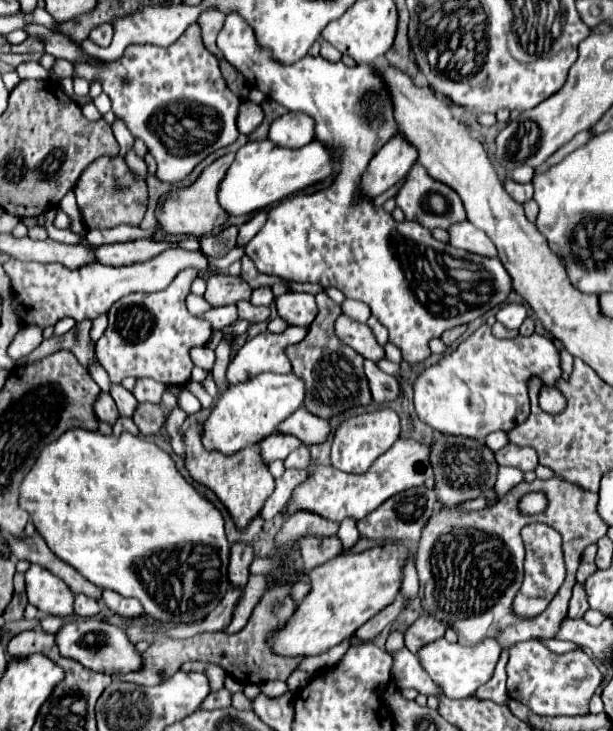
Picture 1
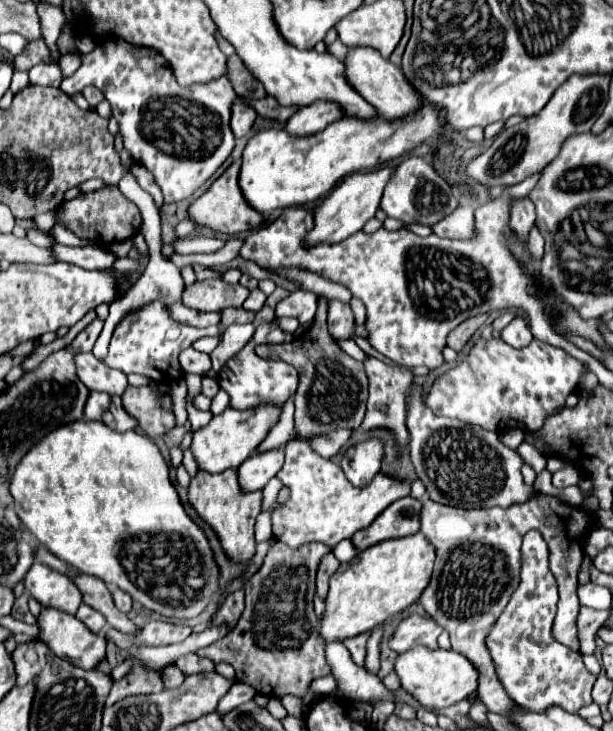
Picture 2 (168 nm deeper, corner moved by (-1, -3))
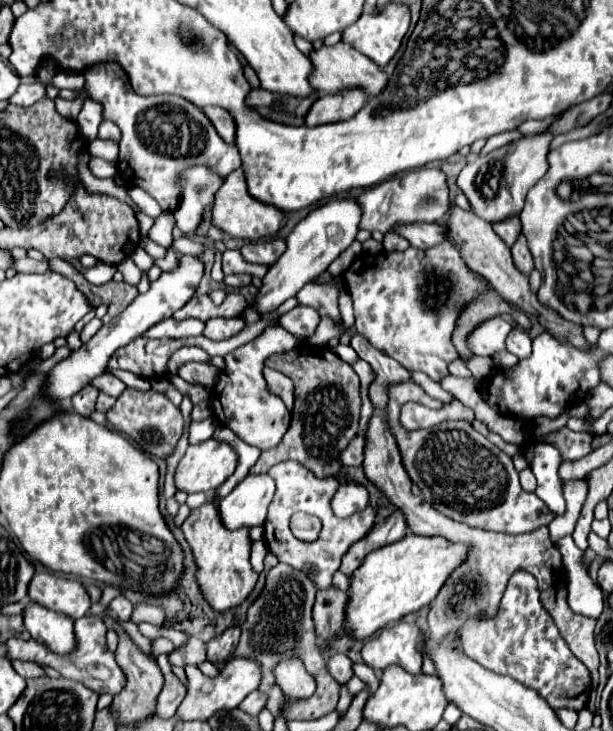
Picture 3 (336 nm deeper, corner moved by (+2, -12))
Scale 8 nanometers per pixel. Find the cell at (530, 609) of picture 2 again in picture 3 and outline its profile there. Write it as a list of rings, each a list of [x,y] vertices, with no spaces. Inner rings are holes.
[[[515,572],[493,618],[467,620],[461,628],[461,644],[467,656],[493,672],[513,676],[517,682],[539,692],[551,708],[581,710],[587,706],[591,678],[585,664],[569,650],[553,618],[541,608],[537,580],[527,572]]]

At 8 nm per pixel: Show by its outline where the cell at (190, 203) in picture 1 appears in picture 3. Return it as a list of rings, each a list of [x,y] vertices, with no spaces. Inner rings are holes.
[[[239,168],[225,178],[225,184],[217,192],[217,200],[213,204],[213,224],[219,226],[225,234],[229,234],[233,238],[263,240],[263,238],[275,236],[287,224],[287,214],[271,204],[263,204],[263,202],[255,200],[247,190],[245,172]]]

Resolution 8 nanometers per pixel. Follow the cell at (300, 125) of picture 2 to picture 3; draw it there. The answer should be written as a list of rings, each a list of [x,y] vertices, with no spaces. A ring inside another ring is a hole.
[[[349,88],[345,92],[327,94],[315,100],[307,114],[307,126],[315,124],[331,124],[337,120],[347,120],[357,114],[357,110],[365,104],[367,96],[361,88]]]

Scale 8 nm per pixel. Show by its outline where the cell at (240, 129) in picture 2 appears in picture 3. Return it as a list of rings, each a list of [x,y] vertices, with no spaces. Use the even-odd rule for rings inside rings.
[[[205,106],[205,108],[201,108],[201,110],[203,110],[203,114],[211,120],[211,124],[213,124],[215,130],[217,130],[217,134],[219,134],[225,142],[233,144],[235,124],[233,124],[233,118],[229,116],[229,112],[223,110],[223,108],[217,108],[217,106]]]

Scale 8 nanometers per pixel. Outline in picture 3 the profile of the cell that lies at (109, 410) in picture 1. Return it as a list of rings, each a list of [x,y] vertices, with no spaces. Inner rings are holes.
[[[87,384],[83,390],[79,390],[75,396],[73,396],[73,410],[81,416],[89,416],[93,410],[95,410],[95,400],[97,400],[97,394],[99,390],[93,388],[91,384]]]

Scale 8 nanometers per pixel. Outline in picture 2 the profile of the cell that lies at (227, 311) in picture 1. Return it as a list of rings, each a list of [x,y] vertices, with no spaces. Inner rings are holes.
[[[174,303],[170,305],[172,317],[184,325],[190,327],[210,327],[210,325],[218,325],[220,323],[220,313],[202,313],[196,309],[190,309],[182,303]]]

